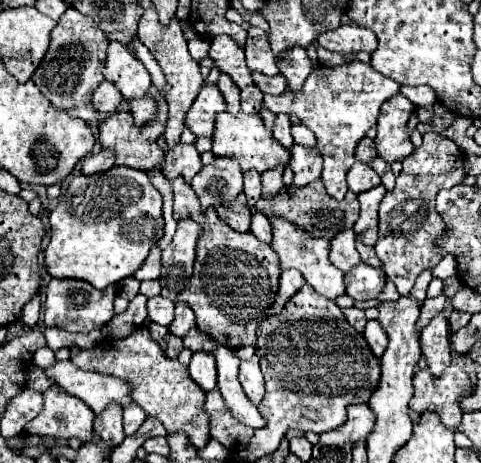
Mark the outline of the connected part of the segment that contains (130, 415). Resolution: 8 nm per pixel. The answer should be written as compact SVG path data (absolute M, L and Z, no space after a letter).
M130 403L128 407L124 407L124 433L134 435L144 419L146 415L144 411L140 411L140 407L136 407L136 403Z

